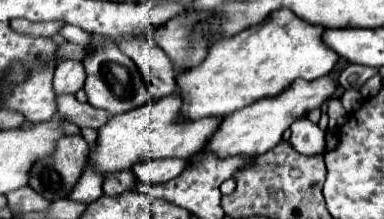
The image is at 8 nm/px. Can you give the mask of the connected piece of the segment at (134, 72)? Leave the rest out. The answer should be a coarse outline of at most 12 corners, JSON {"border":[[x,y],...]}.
{"border":[[65,25],[87,51],[83,89],[109,115],[149,103],[139,67],[109,37]]}

